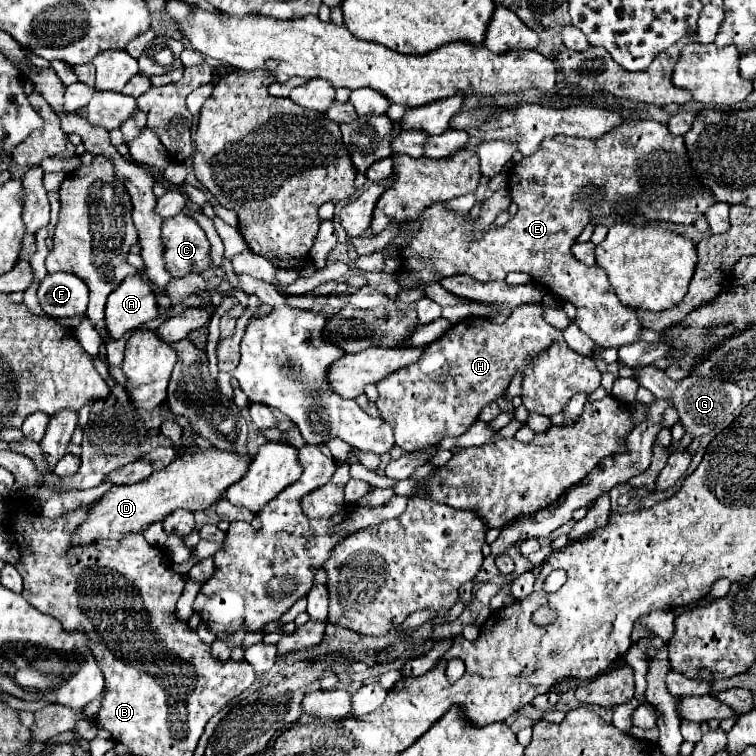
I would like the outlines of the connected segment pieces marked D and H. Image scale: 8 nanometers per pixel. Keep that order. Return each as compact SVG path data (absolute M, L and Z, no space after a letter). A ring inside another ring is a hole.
M204 448L194 454L180 454L174 458L174 462L154 472L150 478L136 484L114 486L110 492L106 492L98 500L98 504L88 510L88 518L78 528L74 542L90 544L98 538L120 540L128 532L142 532L142 528L150 522L164 520L176 508L186 508L190 512L206 510L208 506L218 502L218 498L226 492L228 486L246 476L250 462L250 454L230 454L214 448Z
M524 304L518 306L510 318L504 324L494 324L486 318L470 316L450 328L446 336L426 346L422 358L402 370L396 370L394 374L388 374L378 382L378 400L376 406L380 410L380 416L394 426L396 444L402 450L418 450L432 444L438 444L446 436L460 436L468 430L468 426L478 418L480 410L494 402L500 394L506 392L512 376L524 370L522 380L522 400L528 412L538 412L544 416L552 416L560 412L568 400L580 392L594 392L600 386L600 370L596 368L596 362L592 356L576 354L568 348L568 344L562 338L562 332L550 326L542 318L542 310L538 304ZM564 356L564 364L556 364Z

